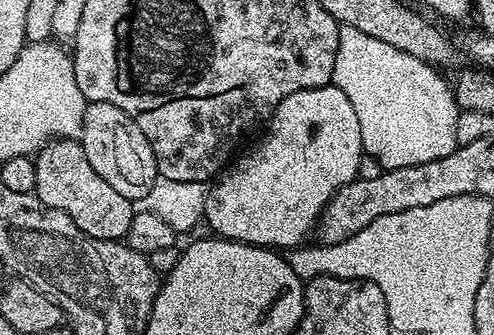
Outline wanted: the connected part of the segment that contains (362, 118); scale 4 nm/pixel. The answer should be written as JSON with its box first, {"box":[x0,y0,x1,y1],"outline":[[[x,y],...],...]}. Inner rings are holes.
{"box":[332,33,461,170],"outline":[[[358,33],[340,34],[332,84],[352,102],[360,122],[364,154],[377,160],[382,170],[408,168],[409,165],[440,160],[459,145],[461,108],[450,82],[447,83],[440,75],[438,68],[393,48],[393,45],[385,45],[385,41],[377,41],[377,37],[365,37]]]}

